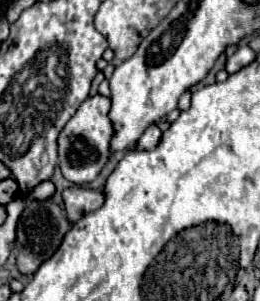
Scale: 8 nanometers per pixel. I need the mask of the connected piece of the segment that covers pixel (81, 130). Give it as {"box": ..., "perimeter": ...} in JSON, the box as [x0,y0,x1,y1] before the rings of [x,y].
{"box":[59,93,115,185],"perimeter":[[[97,93],[81,103],[77,113],[67,121],[67,125],[59,133],[59,167],[67,181],[77,185],[87,185],[99,175],[99,171],[109,161],[111,155],[109,141],[115,135],[115,129],[109,119],[109,109],[111,109],[111,99]]]}

